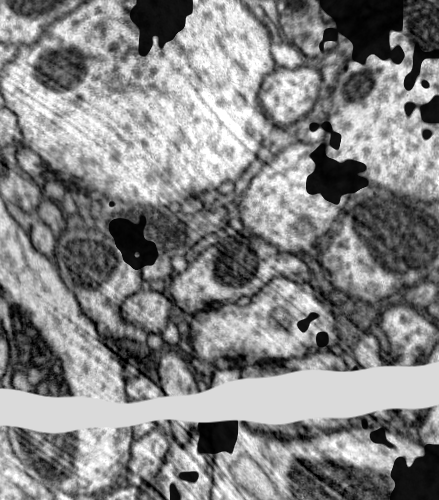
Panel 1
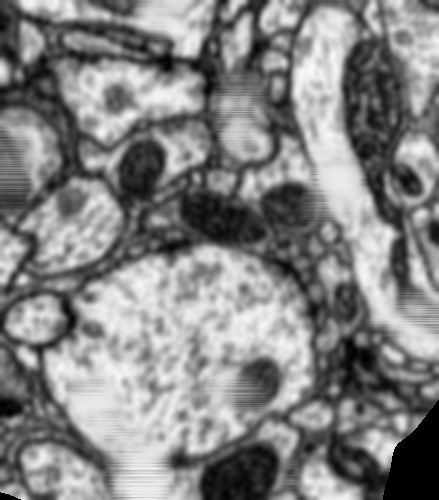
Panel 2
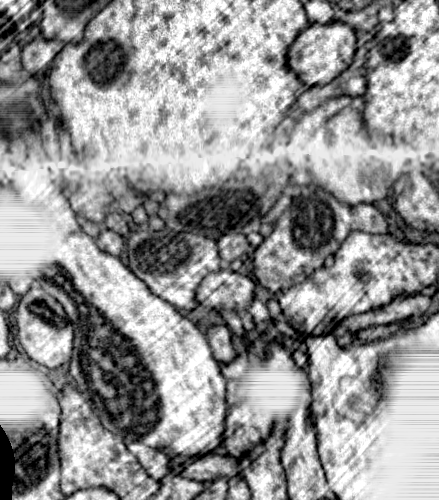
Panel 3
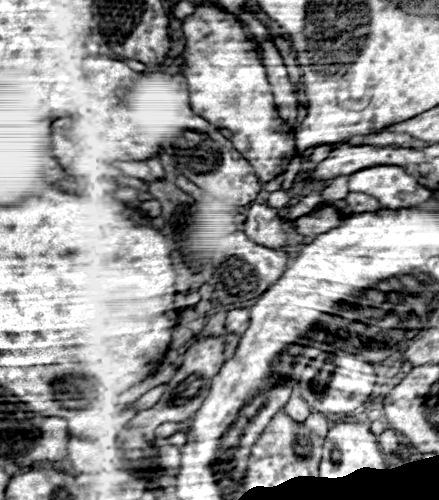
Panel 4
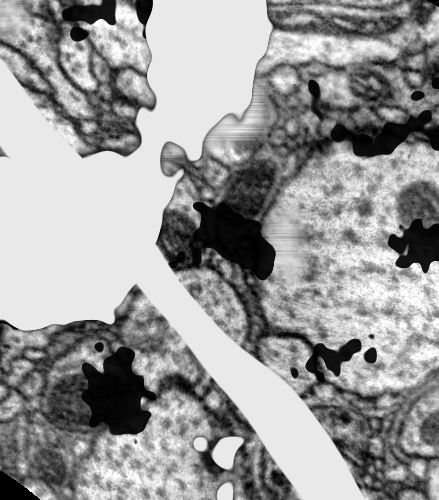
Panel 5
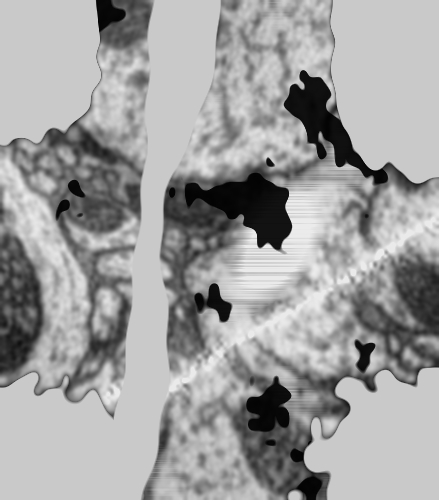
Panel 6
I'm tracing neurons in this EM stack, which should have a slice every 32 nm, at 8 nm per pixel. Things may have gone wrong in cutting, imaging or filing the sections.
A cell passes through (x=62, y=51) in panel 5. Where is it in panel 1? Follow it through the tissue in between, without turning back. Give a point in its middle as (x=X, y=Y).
(x=147, y=456)

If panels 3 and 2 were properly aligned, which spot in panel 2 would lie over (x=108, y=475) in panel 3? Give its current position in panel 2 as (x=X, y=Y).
(x=415, y=19)

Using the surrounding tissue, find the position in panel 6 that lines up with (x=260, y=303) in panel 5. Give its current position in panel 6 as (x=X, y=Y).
(x=309, y=164)

